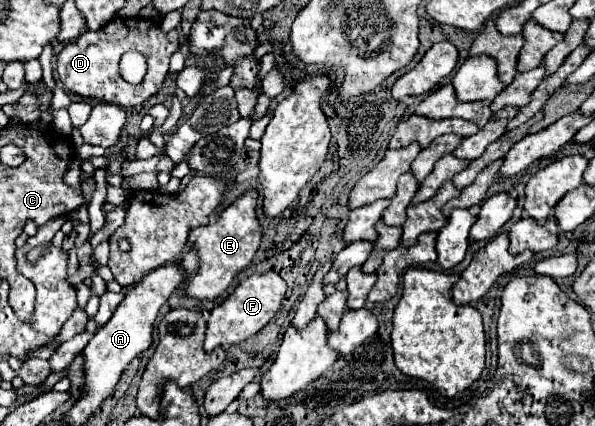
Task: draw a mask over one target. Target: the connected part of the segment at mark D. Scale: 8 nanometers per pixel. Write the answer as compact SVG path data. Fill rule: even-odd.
M115 17L97 31L85 31L77 41L65 45L57 55L57 75L65 89L81 95L83 99L95 99L103 103L113 103L119 107L133 107L145 103L149 97L159 93L167 73L171 55L179 49L177 29L163 33L159 21L151 19L121 19ZM125 51L139 51L147 59L147 75L143 83L131 85L119 75L119 59Z

